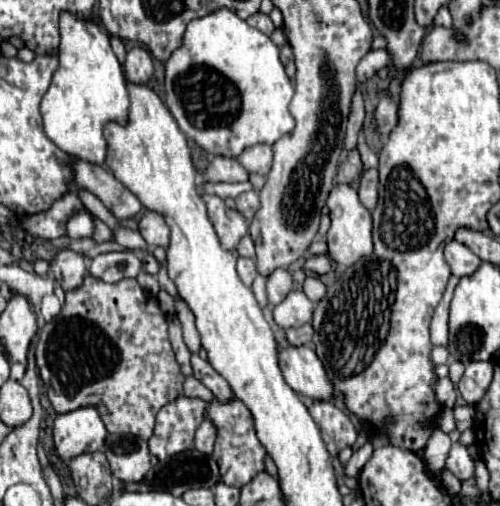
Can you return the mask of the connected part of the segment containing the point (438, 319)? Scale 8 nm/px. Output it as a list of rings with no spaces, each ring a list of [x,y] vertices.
[[[451,275],[449,283],[447,283],[447,289],[445,289],[445,293],[443,293],[443,299],[441,299],[441,303],[437,305],[435,315],[433,315],[433,319],[431,319],[431,343],[433,343],[433,345],[447,345],[447,341],[449,341],[447,307],[449,307],[449,301],[451,301],[451,295],[453,295],[453,289],[455,289],[457,283],[459,283],[459,279]]]

